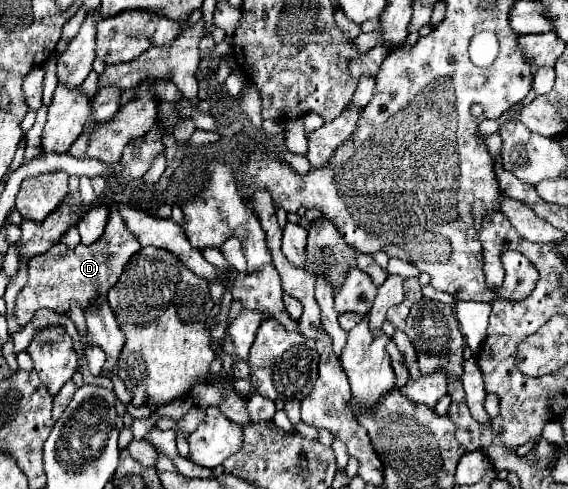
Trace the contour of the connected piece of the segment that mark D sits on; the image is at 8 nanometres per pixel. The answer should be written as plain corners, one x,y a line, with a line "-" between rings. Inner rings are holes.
110,210
110,218
106,224
106,232
102,238
90,246
78,244
74,250
68,250
64,244
54,244
38,258
28,262
28,282
16,296
16,320
26,326
32,320
34,312
40,308
50,308
58,314
68,312
68,302
78,302
82,310
96,306
100,296
106,296
108,290
118,282
126,262
140,250
136,238
126,230
118,210

